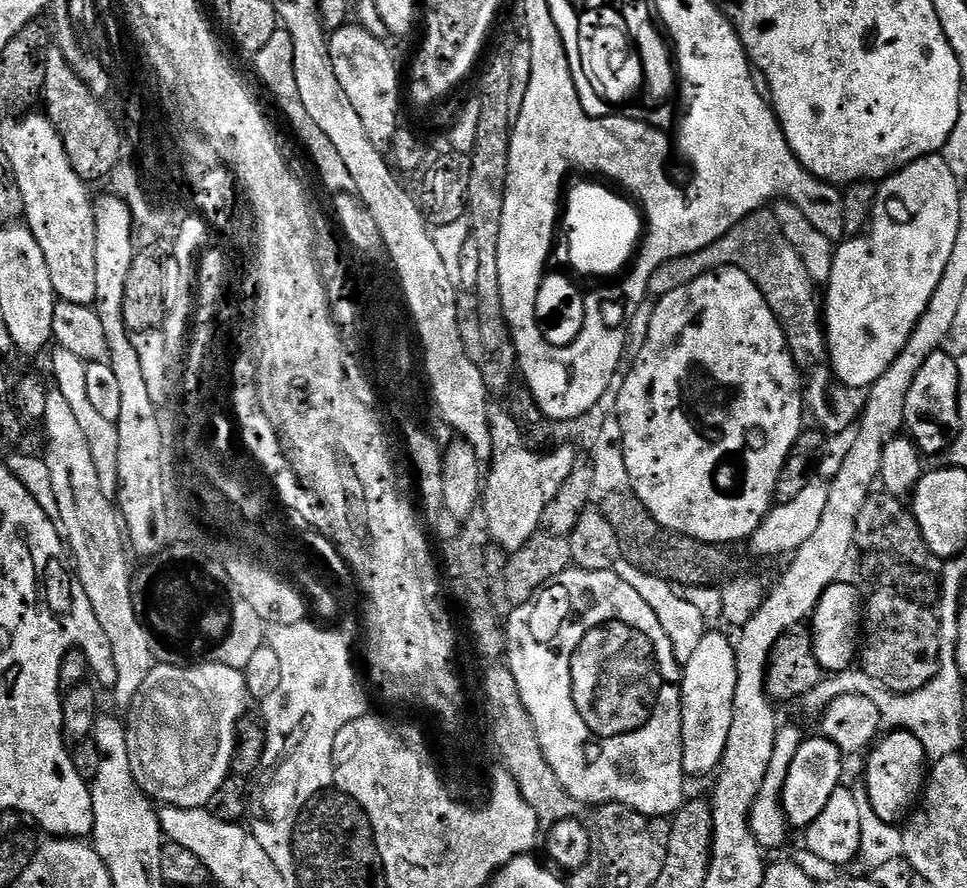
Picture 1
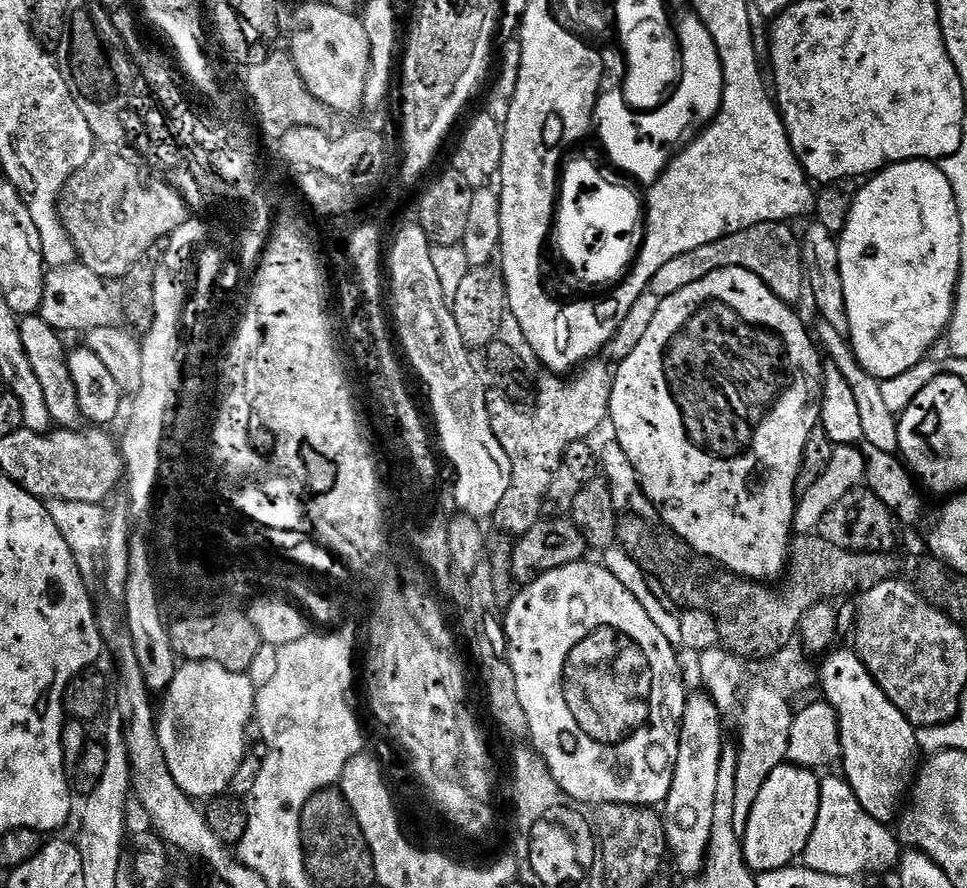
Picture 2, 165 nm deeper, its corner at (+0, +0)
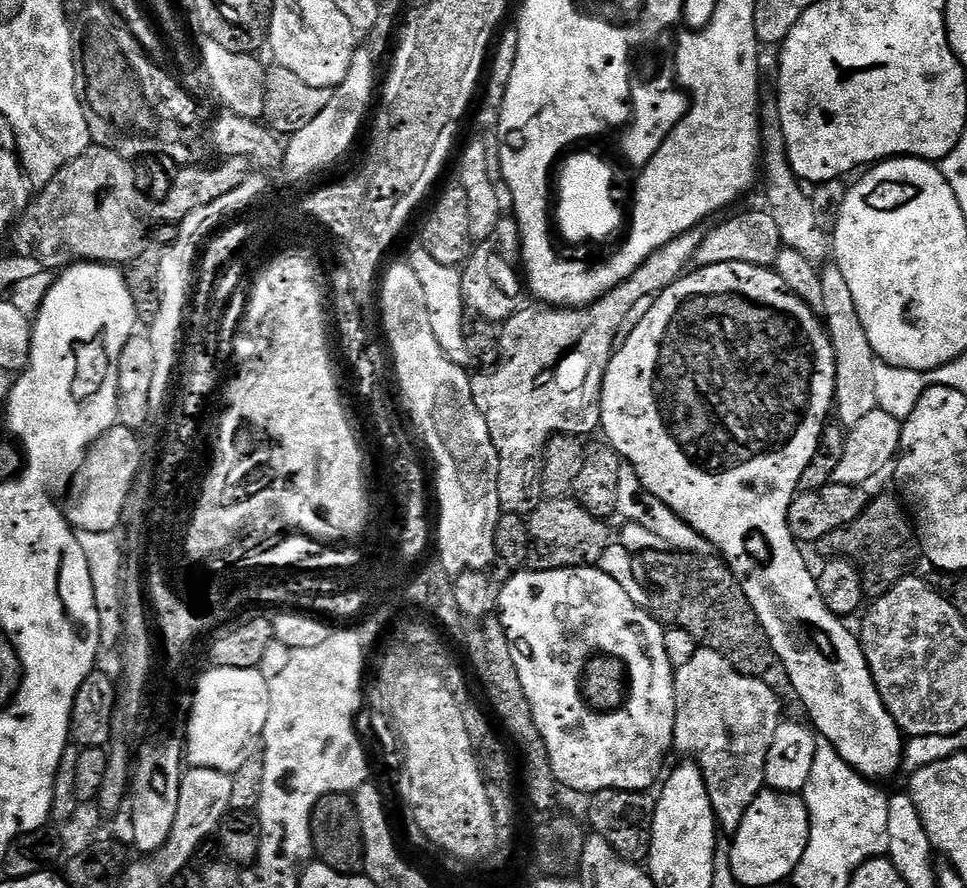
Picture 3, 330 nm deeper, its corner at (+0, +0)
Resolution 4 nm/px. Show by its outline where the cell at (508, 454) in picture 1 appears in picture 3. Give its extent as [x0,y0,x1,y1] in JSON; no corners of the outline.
[472,230,701,517]

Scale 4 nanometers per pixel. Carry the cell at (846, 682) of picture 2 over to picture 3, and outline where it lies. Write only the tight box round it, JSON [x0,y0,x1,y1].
[600,262,906,782]

